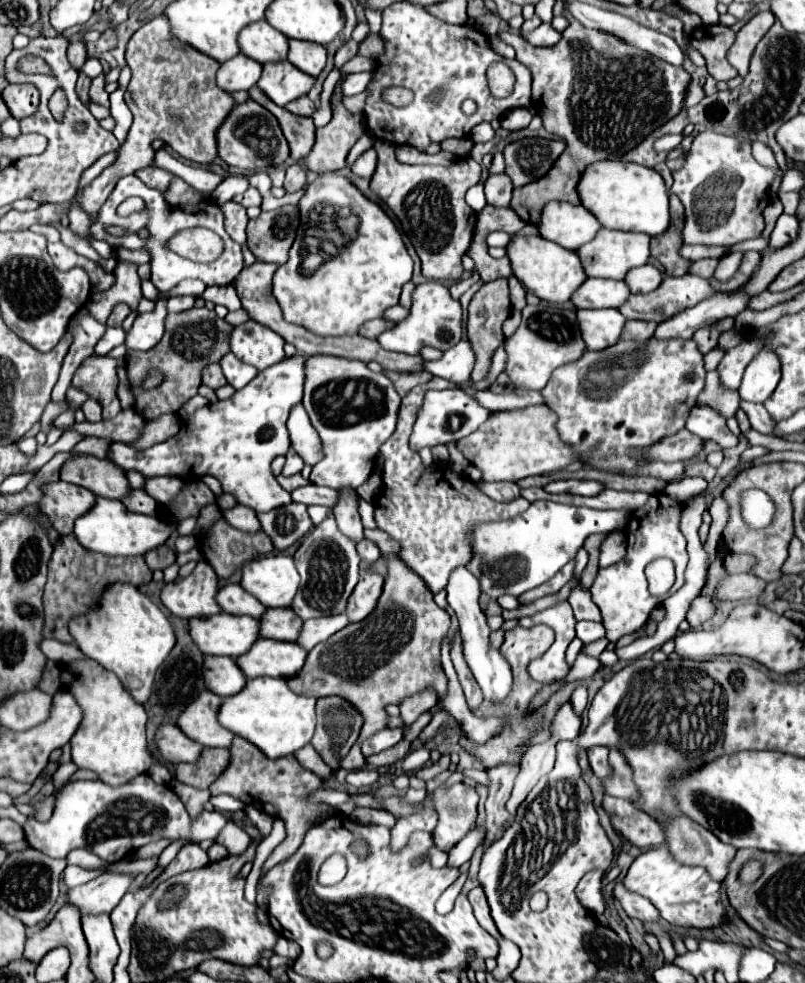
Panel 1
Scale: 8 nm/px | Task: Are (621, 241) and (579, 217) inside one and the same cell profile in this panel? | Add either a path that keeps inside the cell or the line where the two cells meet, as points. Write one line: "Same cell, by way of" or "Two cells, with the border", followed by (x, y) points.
Two cells, with the border (576, 251), (577, 248), (584, 246), (585, 244), (587, 244), (587, 242), (592, 242), (593, 238), (596, 238), (597, 232), (602, 227)

